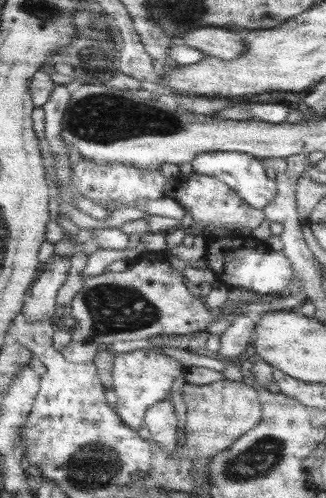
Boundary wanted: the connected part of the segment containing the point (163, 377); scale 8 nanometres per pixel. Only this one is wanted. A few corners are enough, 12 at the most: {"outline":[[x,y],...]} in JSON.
{"outline":[[151,349],[114,355],[113,409],[132,430],[185,367]]}

